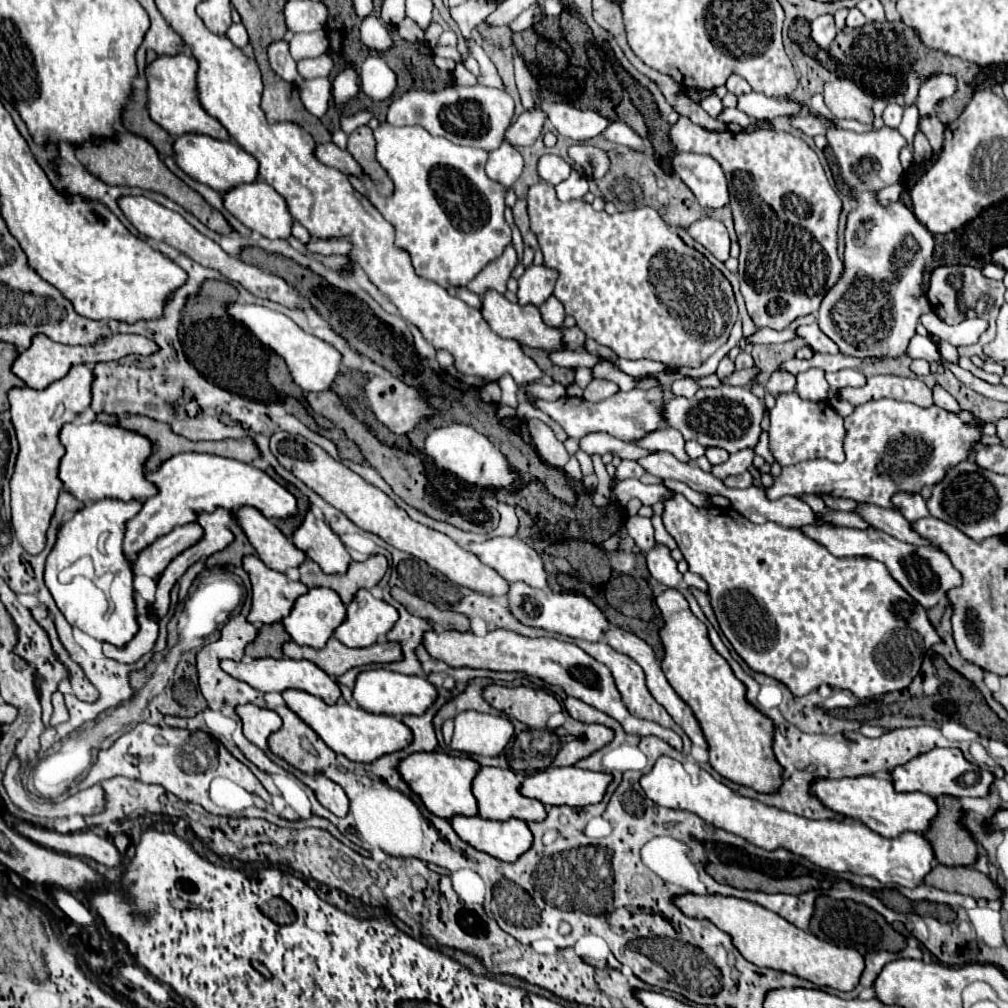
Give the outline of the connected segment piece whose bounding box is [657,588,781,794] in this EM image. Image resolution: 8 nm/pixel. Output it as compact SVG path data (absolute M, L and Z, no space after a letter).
M665 590L657 596L657 606L665 620L661 628L665 646L661 668L673 690L695 712L709 742L709 764L735 784L749 786L761 794L773 794L773 790L781 786L781 766L777 766L777 758L773 758L773 720L747 700L745 684L733 674L727 660L717 654L709 642L707 626L693 616L689 602L679 590Z

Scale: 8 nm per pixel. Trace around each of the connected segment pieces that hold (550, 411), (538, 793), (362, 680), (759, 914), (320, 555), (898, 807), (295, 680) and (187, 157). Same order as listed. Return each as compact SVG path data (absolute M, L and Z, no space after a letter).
M653 386L649 390L629 390L629 392L617 392L611 398L605 398L601 402L587 402L583 398L559 398L555 402L537 402L539 410L543 410L547 416L551 416L555 422L559 422L559 426L567 432L569 438L581 440L585 434L591 432L605 432L613 438L619 438L623 442L635 442L645 438L647 434L665 428L665 418L663 418L663 410L665 410L665 402L663 402L663 388L661 386Z
M567 766L567 768L549 768L545 772L537 772L527 776L527 780L521 786L521 794L527 798L535 798L543 804L553 804L553 806L589 806L589 804L599 804L607 792L607 786L613 782L611 774L605 772L589 772L581 770L577 766Z
M385 668L361 672L353 688L353 698L363 710L371 714L387 714L387 716L421 716L437 700L437 696L439 696L437 688L427 678L407 676Z
M685 894L675 898L675 904L683 910L683 914L699 920L711 920L717 928L727 932L733 938L735 948L741 956L757 966L781 970L799 978L805 978L817 986L829 986L835 990L849 992L857 986L861 972L865 970L863 956L853 948L839 948L825 940L819 940L815 934L805 932L779 914L747 900L725 898L719 894L699 896L699 894Z
M307 512L303 524L295 530L293 542L315 560L325 574L345 574L353 562L339 536L313 512Z
M859 776L859 778L839 778L839 780L817 780L813 782L813 794L831 810L847 816L859 818L871 830L885 838L897 838L903 832L927 832L937 818L939 804L933 796L921 792L895 792L891 778Z
M259 658L259 660L251 660L251 662L233 662L233 660L225 660L221 662L221 668L231 674L237 680L247 682L249 686L253 686L259 692L283 692L289 688L295 690L303 690L309 692L313 696L323 698L327 704L335 704L341 698L341 690L339 686L331 680L331 676L327 676L321 668L317 668L313 662L309 660L291 660L291 658Z
M183 134L175 140L173 144L175 148L175 160L177 166L191 176L193 180L225 194L241 184L251 184L259 180L259 162L245 152L241 146L237 146L235 142L223 142L223 140L215 140L211 136L203 136L203 134Z

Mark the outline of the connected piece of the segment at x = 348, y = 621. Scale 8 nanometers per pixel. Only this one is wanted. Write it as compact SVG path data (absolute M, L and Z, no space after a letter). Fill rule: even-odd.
M359 590L347 606L345 622L335 636L349 648L363 648L379 642L399 620L399 612L385 600L375 598L369 590Z

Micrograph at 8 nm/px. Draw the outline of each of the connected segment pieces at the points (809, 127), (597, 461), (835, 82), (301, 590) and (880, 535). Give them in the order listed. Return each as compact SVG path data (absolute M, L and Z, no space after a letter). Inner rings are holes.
M807 110L803 116L795 116L795 118L793 118L793 126L799 128L799 130L803 130L803 132L809 134L809 136L825 134L825 124L823 124L823 120L821 120L815 112L811 112L811 110Z
M593 454L591 460L593 460L593 466L595 466L595 474L599 478L599 486L595 490L593 502L595 502L595 506L605 506L609 502L609 496L611 496L611 490L609 490L609 474L607 474L605 464L603 464L603 460L601 460L599 454Z
M833 78L825 84L825 104L837 118L853 118L861 124L873 124L875 98L865 94L855 82Z
M245 556L243 558L243 568L249 572L251 576L251 584L253 584L253 606L251 612L247 616L247 620L251 624L273 624L273 622L281 622L285 616L289 616L295 600L303 594L307 594L307 586L303 582L291 582L285 574L275 572L271 568L267 568L257 556Z
M825 524L825 526L801 526L799 530L805 536L809 536L811 540L825 546L837 558L865 556L865 558L873 558L873 560L883 562L887 566L891 578L897 580L901 584L901 588L905 592L909 592L923 608L937 606L941 598L945 602L945 598L947 598L945 592L949 588L961 584L961 574L955 570L949 556L943 554L939 548L907 544L907 542L901 542L901 540L897 540L897 538L877 530L877 528L871 528L871 526L865 530L855 530L855 528L839 528L833 524Z

